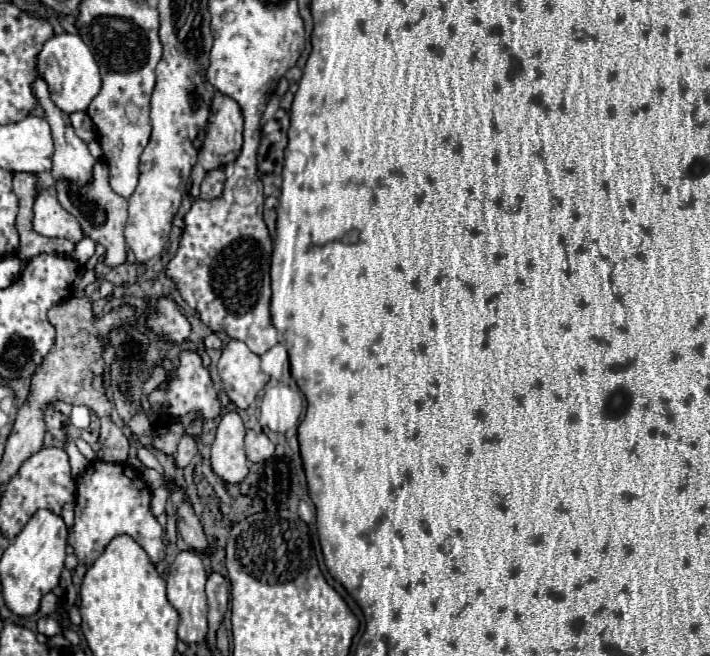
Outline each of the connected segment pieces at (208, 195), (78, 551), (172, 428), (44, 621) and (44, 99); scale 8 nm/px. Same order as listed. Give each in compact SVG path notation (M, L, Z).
M225 166L221 168L215 168L213 172L207 172L205 180L201 182L201 198L203 200L213 200L213 198L219 198L221 192L223 192L223 184L227 180L227 174L225 174Z
M105 460L89 462L85 472L77 476L75 526L69 532L69 544L75 548L75 556L79 564L91 566L117 534L133 536L145 548L151 560L159 562L165 556L163 528L151 514L149 496L151 490L147 488L147 494L143 492L139 476L127 462L123 464L105 462Z
M177 418L167 420L163 426L153 424L153 446L163 454L173 456L183 434L185 434L185 430Z
M43 616L37 620L37 632L45 634L45 636L55 636L61 632L61 624L53 618L53 616Z
M37 78L37 82L33 84L35 96L39 100L39 106L45 110L45 118L51 124L53 130L53 140L55 140L55 154L53 154L53 166L51 166L51 174L55 180L67 180L71 184L91 184L93 182L93 166L95 166L95 158L89 154L87 144L73 132L71 124L69 124L69 116L63 114L49 98L49 90L43 82L43 78Z

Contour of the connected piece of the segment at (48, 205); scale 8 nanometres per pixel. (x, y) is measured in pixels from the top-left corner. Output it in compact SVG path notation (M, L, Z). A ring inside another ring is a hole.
M55 186L41 188L35 200L35 218L33 218L35 232L49 236L49 238L67 238L79 242L83 236L81 226L75 216L71 216L57 200Z

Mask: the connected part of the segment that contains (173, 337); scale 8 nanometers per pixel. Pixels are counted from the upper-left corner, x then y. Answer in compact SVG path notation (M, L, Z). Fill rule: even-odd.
M159 298L157 310L151 312L145 326L155 330L163 340L171 340L171 342L183 342L191 332L187 318L169 298Z

